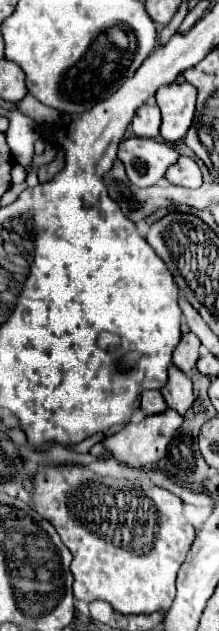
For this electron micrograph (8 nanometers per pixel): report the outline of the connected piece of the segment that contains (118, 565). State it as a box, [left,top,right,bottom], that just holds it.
[33,466,193,614]

